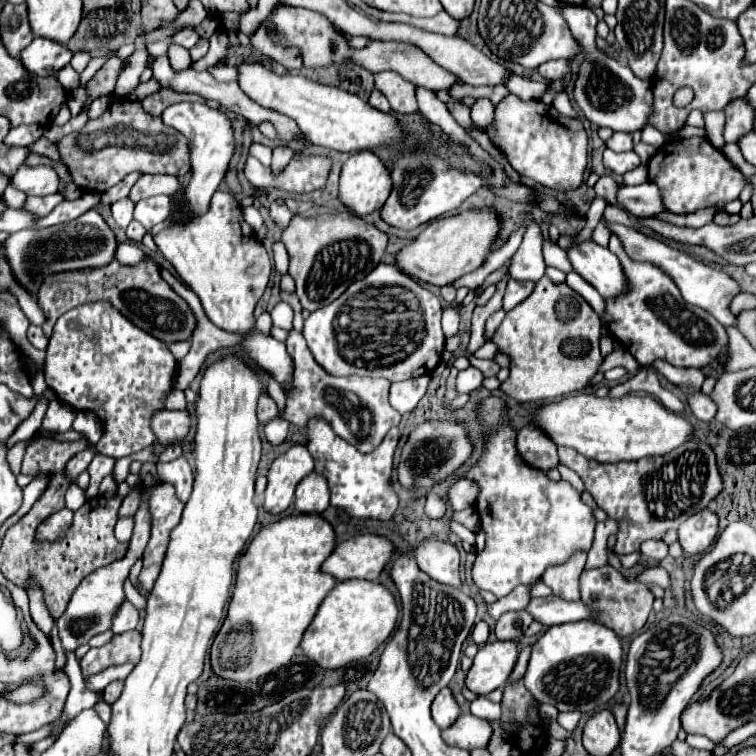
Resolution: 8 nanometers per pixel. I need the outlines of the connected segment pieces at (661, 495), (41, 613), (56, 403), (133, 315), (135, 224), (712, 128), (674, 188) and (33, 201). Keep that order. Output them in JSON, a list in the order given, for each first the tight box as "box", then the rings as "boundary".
[{"box":[559,437,723,555],"boundary":[[[689,437],[689,439],[691,441],[685,441],[679,449],[673,449],[671,453],[665,453],[663,457],[643,457],[637,461],[619,461],[619,463],[599,463],[599,461],[583,457],[581,453],[577,453],[573,449],[559,447],[561,463],[565,467],[573,469],[583,479],[585,491],[593,495],[598,507],[607,513],[607,517],[617,521],[619,531],[617,531],[615,551],[619,555],[639,551],[639,545],[647,539],[663,539],[663,535],[669,529],[677,529],[687,517],[705,509],[709,505],[709,501],[713,501],[721,493],[723,481],[721,481],[721,475],[717,469],[715,451],[711,449],[711,445],[707,445],[705,441],[701,441],[697,437]]]},{"box":[25,585,53,635],"boundary":[[[25,585],[27,593],[29,593],[29,599],[31,599],[31,617],[35,619],[37,627],[49,635],[51,627],[53,627],[53,617],[45,605],[45,599],[43,599],[43,591],[39,587],[31,587],[31,585]]]},{"box":[43,399,75,433],"boundary":[[[53,399],[49,403],[49,409],[47,409],[47,415],[43,419],[43,427],[47,429],[53,429],[53,431],[59,431],[59,433],[65,433],[71,429],[71,423],[75,419],[75,409],[69,407],[67,403],[59,401],[59,399]]]},{"box":[37,261,197,345],"boundary":[[[113,261],[107,267],[99,267],[99,269],[63,271],[55,275],[55,283],[53,283],[53,275],[47,275],[41,287],[37,289],[37,299],[47,317],[43,323],[43,331],[47,339],[51,337],[55,321],[63,313],[91,301],[107,301],[109,305],[119,309],[119,313],[123,313],[123,317],[127,317],[133,325],[137,325],[139,329],[147,331],[149,335],[157,337],[167,345],[177,341],[189,341],[197,327],[197,319],[193,311],[167,285],[167,281],[163,281],[159,267],[153,261],[143,261],[135,267],[125,267],[119,261]]]},{"box":[125,219,147,243],"boundary":[[[133,219],[133,221],[129,223],[129,227],[125,229],[125,233],[127,233],[127,237],[129,237],[133,243],[141,243],[141,239],[143,239],[143,235],[145,235],[147,231],[145,231],[145,227],[143,227],[139,221]]]},{"box":[703,111,725,147],"boundary":[[[709,111],[703,115],[703,121],[705,121],[705,129],[709,131],[711,135],[711,141],[713,145],[717,147],[723,147],[723,135],[721,135],[721,129],[723,129],[723,121],[725,121],[725,115],[723,111]]]},{"box":[649,137,745,215],"boundary":[[[703,137],[675,139],[667,141],[649,159],[649,181],[657,183],[663,195],[663,203],[671,213],[685,215],[709,205],[723,209],[729,201],[737,199],[745,187],[745,177],[737,171],[715,147],[711,147]]]},{"box":[23,193,63,219],"boundary":[[[55,193],[55,195],[43,195],[43,197],[27,197],[23,209],[25,209],[27,213],[35,215],[37,219],[43,219],[43,217],[49,215],[49,213],[53,211],[53,207],[55,207],[57,203],[61,203],[61,201],[63,201],[63,197],[61,197],[59,193]]]}]

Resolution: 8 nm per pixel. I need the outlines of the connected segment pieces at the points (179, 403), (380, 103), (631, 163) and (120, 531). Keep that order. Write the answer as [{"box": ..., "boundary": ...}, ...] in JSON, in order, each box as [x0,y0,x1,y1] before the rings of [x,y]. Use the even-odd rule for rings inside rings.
[{"box":[167,389,187,409],"boundary":[[[173,389],[167,397],[167,409],[185,409],[187,407],[187,401],[185,401],[185,393],[179,391],[179,389]]]},{"box":[369,89,391,113],"boundary":[[[377,89],[371,93],[371,97],[369,97],[369,103],[375,107],[375,109],[379,109],[379,111],[383,111],[383,113],[389,113],[391,111],[391,107],[389,107],[389,101],[387,101],[387,97],[383,95],[383,93],[379,93]]]},{"box":[603,149,641,175],"boundary":[[[605,149],[605,153],[603,153],[603,163],[605,163],[607,169],[611,169],[611,171],[617,173],[617,175],[625,175],[627,171],[631,171],[631,169],[635,169],[635,167],[641,165],[641,161],[639,161],[639,157],[637,157],[635,151],[615,153],[615,151],[611,151],[611,149]]]},{"box":[115,515,133,541],"boundary":[[[133,515],[131,517],[119,517],[119,521],[115,525],[115,537],[119,541],[129,541],[131,531],[133,531]]]}]

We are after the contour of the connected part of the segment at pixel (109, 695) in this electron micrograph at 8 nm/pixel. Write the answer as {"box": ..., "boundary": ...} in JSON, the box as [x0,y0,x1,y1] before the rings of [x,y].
{"box":[103,681,123,705],"boundary":[[[113,681],[113,683],[109,683],[109,685],[105,687],[103,697],[105,697],[105,701],[107,701],[109,705],[113,705],[113,703],[119,699],[121,691],[123,691],[123,681]]]}

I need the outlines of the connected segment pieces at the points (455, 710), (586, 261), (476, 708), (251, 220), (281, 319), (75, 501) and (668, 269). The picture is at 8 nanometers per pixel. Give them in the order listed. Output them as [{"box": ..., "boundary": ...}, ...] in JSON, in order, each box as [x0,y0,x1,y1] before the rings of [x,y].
[{"box":[431,687,459,729],"boundary":[[[443,687],[437,693],[437,697],[431,705],[431,713],[433,713],[433,721],[439,725],[439,729],[451,727],[451,723],[459,717],[459,705],[449,687]]]},{"box":[567,241,627,299],"boundary":[[[587,241],[579,247],[573,247],[567,255],[573,263],[573,269],[605,299],[615,299],[627,293],[627,277],[623,273],[621,261],[607,247]]]},{"box":[471,697,501,721],"boundary":[[[479,697],[471,703],[471,713],[485,721],[501,721],[501,705],[489,701],[487,697]]]},{"box":[241,206,264,233],"boundary":[[[254,206],[242,207],[241,210],[243,216],[245,216],[245,221],[251,225],[253,231],[257,233],[264,223],[259,211]]]},{"box":[271,303,293,331],"boundary":[[[277,303],[271,311],[271,319],[273,319],[273,325],[289,331],[291,329],[291,323],[293,323],[293,309],[289,303]]]},{"box":[67,483,85,511],"boundary":[[[71,483],[69,491],[67,491],[67,507],[69,507],[71,511],[77,511],[83,503],[85,503],[85,495],[83,495],[83,491],[81,491],[75,483]]]},{"box":[607,225,741,327],"boundary":[[[607,225],[607,227],[613,233],[619,235],[619,239],[625,245],[627,255],[631,255],[637,261],[649,261],[653,265],[659,265],[667,275],[671,275],[673,281],[675,281],[675,285],[681,289],[681,295],[683,295],[683,299],[687,303],[705,309],[715,319],[719,319],[721,325],[725,325],[725,327],[733,325],[735,315],[729,311],[729,305],[731,305],[733,297],[741,293],[741,287],[739,287],[739,283],[733,277],[729,277],[727,273],[723,273],[719,269],[713,269],[713,267],[709,267],[709,265],[705,265],[705,263],[701,263],[701,261],[697,261],[697,259],[693,259],[693,257],[689,257],[689,255],[685,255],[681,251],[675,251],[675,249],[667,247],[659,239],[647,237],[647,235],[643,235],[643,233],[635,231],[635,229],[625,227],[625,225]]]}]

